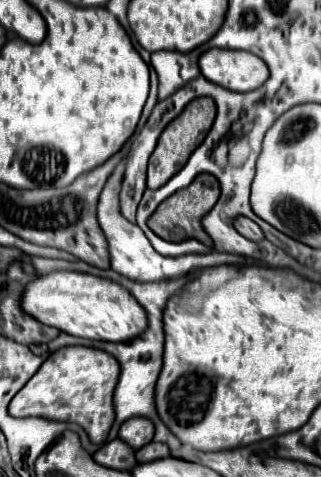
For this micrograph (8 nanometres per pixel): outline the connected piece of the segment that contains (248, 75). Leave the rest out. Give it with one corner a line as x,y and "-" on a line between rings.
211,48
199,58
199,68
207,80
233,92
257,90
269,78
267,64
259,56
241,50

